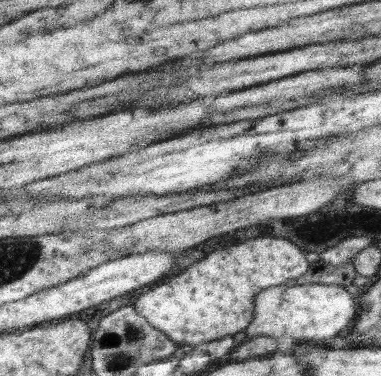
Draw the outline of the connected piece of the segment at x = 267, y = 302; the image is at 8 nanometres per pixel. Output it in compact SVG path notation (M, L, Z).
M281 285L265 289L255 297L255 309L251 323L243 329L246 338L255 336L291 337L297 343L326 346L330 337L335 337L341 329L347 329L357 315L356 297L347 293L339 285Z

